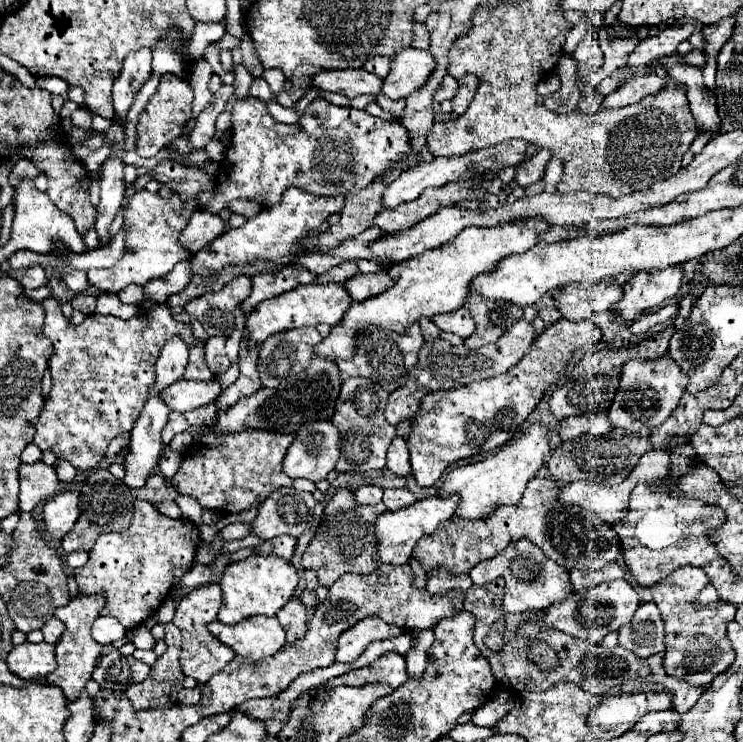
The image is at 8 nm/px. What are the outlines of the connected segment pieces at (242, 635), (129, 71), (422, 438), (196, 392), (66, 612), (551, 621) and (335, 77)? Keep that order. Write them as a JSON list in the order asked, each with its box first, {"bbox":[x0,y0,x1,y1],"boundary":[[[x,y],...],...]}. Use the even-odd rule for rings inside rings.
[{"bbox":[208,615,286,661],"boundary":[[[254,615],[240,621],[238,625],[224,625],[220,621],[212,621],[208,629],[216,639],[232,647],[236,655],[250,661],[260,661],[264,657],[276,655],[286,645],[284,629],[276,617]]]},{"bbox":[112,49,152,119],"boundary":[[[140,49],[130,55],[126,55],[122,71],[118,73],[118,79],[114,81],[112,95],[114,95],[114,109],[116,109],[116,119],[124,119],[128,115],[128,109],[132,107],[136,93],[140,87],[150,79],[152,75],[152,51],[150,49]]]},{"bbox":[406,319,602,487],"boundary":[[[560,319],[548,325],[532,343],[530,351],[520,363],[510,367],[506,373],[474,381],[470,385],[458,385],[452,389],[428,393],[412,417],[410,435],[406,437],[410,451],[412,473],[420,487],[432,487],[446,467],[464,457],[474,457],[478,453],[492,451],[518,431],[526,417],[536,409],[544,391],[558,381],[572,353],[588,343],[598,343],[602,339],[602,329],[594,327],[590,321],[566,321]]]},{"bbox":[162,379,222,411],"boundary":[[[180,379],[178,383],[166,387],[162,391],[162,399],[172,411],[192,411],[198,407],[204,407],[208,403],[214,403],[222,393],[222,387],[218,379],[212,381],[186,381]]]},{"bbox":[46,593,106,701],"boundary":[[[78,593],[70,603],[66,603],[66,607],[58,607],[54,611],[54,617],[64,621],[66,631],[62,633],[62,639],[56,645],[58,667],[56,667],[56,671],[52,671],[46,677],[46,681],[52,683],[52,685],[58,685],[64,691],[68,701],[74,701],[82,693],[86,681],[92,677],[92,671],[96,667],[96,659],[102,651],[102,645],[98,645],[90,637],[90,627],[100,617],[100,611],[104,609],[104,601],[106,599],[102,599],[102,595],[82,595],[82,593]]]},{"bbox":[518,579,640,643],"boundary":[[[616,579],[616,581],[600,583],[594,589],[588,589],[584,595],[582,595],[582,591],[576,591],[576,593],[568,595],[562,603],[550,605],[546,611],[542,611],[542,623],[538,621],[538,623],[530,623],[530,625],[522,625],[518,629],[518,635],[526,641],[532,641],[540,633],[542,625],[550,625],[572,637],[586,639],[590,643],[600,643],[608,633],[618,631],[622,625],[626,625],[632,619],[638,605],[640,605],[638,593],[634,591],[634,587],[626,579]]]},{"bbox":[314,69,382,97],"boundary":[[[358,69],[358,71],[320,71],[314,77],[314,87],[324,89],[324,91],[334,91],[346,97],[358,97],[358,95],[376,95],[382,89],[382,77],[368,73],[366,69]]]}]

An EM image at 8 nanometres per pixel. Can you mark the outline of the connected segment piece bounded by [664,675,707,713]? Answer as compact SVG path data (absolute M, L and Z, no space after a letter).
M668 675L668 685L666 685L664 689L674 695L674 697L672 697L672 709L678 711L678 713L686 713L686 711L690 711L690 709L695 706L698 699L700 699L700 695L702 695L707 688L694 687L688 685L688 683L676 681L676 679L672 679L672 677Z

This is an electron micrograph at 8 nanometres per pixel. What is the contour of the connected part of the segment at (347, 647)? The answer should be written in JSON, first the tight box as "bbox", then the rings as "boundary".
{"bbox":[336,617,402,663],"boundary":[[[378,617],[362,619],[352,629],[348,629],[340,635],[338,647],[336,647],[336,661],[352,663],[362,655],[362,651],[368,647],[368,643],[372,643],[376,639],[390,639],[400,633],[402,633],[402,629],[388,625]]]}

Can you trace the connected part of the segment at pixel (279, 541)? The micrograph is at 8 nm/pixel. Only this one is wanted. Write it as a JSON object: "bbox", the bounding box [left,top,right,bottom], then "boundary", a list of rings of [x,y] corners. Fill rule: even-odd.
{"bbox":[256,535,298,559],"boundary":[[[282,535],[282,537],[270,539],[270,541],[264,541],[262,545],[258,545],[258,547],[256,547],[256,553],[264,553],[264,555],[276,553],[276,555],[282,557],[282,559],[290,559],[292,553],[294,553],[296,541],[298,541],[298,539],[292,537],[292,535]]]}

